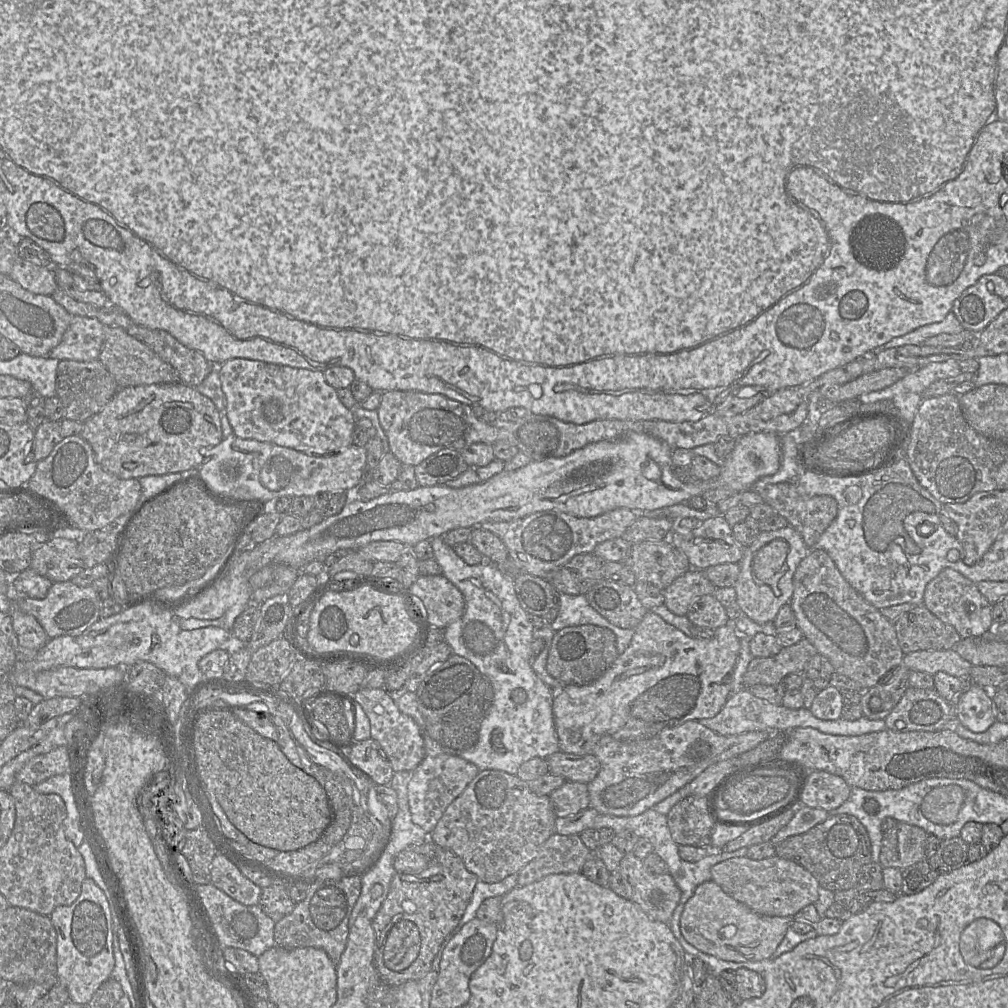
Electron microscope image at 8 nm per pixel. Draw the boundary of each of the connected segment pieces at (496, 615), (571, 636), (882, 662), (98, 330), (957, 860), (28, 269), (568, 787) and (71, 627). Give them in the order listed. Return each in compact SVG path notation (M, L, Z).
M443 536L431 539L431 544L434 559L442 568L442 575L462 592L465 599L463 616L444 629L445 641L452 648L453 654L472 662L481 673L489 677L494 687L494 702L482 722L478 743L461 757L475 764L479 771L501 770L516 775L519 767L528 760L545 759L560 752L552 709L555 691L536 675L530 664L535 628L528 619L528 613L520 606L512 576L504 574L495 563L485 561L478 565L468 565L453 547L444 542Z
M592 624L571 626L555 632L547 659L547 672L564 686L583 686L602 677L618 657L615 634Z
M812 548L807 556L798 565L793 576L793 595L790 601L796 617L796 626L802 631L804 637L816 648L817 652L826 657L836 673L845 675L854 680L861 686L861 693L868 688L879 684L880 680L888 673L902 664L904 653L900 649L897 634L893 622L884 617L879 609L867 602L864 597L857 592L842 576L834 561L827 552L820 549Z
M72 316L61 342L49 357L60 360L93 361L99 358L104 325L96 318Z
M960 836L949 838L942 840L935 853L926 860L935 871L946 874L969 863L968 848Z
M18 258L9 277L34 294L51 296L58 288L53 267L43 267Z
M566 781L549 795L556 817L572 816L589 807L590 798L586 783Z
M70 580L53 582L43 599L17 597L17 607L24 613L34 616L48 637L77 636L95 623L100 617L102 599L92 586L77 586Z

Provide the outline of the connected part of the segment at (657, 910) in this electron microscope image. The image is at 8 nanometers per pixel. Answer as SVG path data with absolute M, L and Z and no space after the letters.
M632 852L624 854L618 873L631 885L630 900L637 903L642 910L653 920L667 923L680 902L681 890L670 873L656 874L647 870L643 861Z

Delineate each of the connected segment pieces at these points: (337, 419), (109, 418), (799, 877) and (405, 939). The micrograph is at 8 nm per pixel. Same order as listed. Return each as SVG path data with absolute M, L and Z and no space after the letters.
M233 358L217 367L234 435L311 454L329 454L351 445L355 412L340 401L322 371L246 358Z
M182 382L119 388L100 412L82 423L80 435L90 444L95 461L121 479L198 471L207 450L224 439L220 411L215 404L196 388Z
M777 855L761 860L747 856L724 860L711 868L711 878L726 894L760 915L794 917L819 897L816 878L801 865Z
M439 848L438 854L429 861L429 866L418 874L397 872L393 877L389 893L384 900L382 906L378 910L376 916L372 920L372 926L375 931L375 967L383 981L390 985L400 985L409 980L418 981L432 970L433 960L438 953L441 944L445 938L457 927L467 906L469 905L478 877L467 870L463 860L449 849Z

